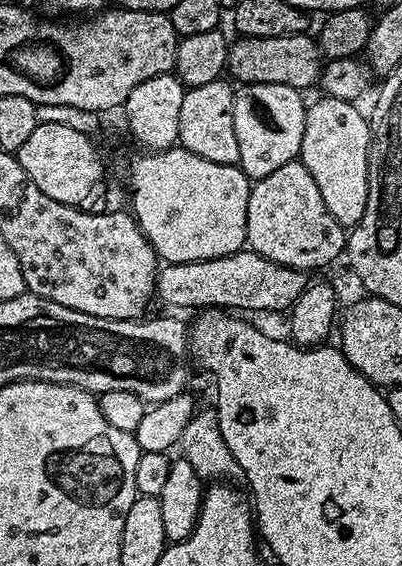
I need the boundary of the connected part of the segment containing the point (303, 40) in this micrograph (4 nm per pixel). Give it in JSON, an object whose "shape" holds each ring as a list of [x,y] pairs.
{"shape":[[[308,33],[266,38],[238,37],[229,47],[228,73],[234,74],[238,83],[287,84],[305,92],[308,86],[316,87],[321,77],[323,55]]]}

